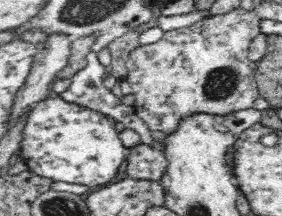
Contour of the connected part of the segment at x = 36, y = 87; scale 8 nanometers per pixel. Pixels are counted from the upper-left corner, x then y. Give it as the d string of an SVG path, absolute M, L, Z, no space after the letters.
M66 33L50 34L44 42L44 49L37 51L32 58L31 72L17 98L16 116L22 114L28 104L38 102L49 94L49 85L58 73L66 68L75 41Z

